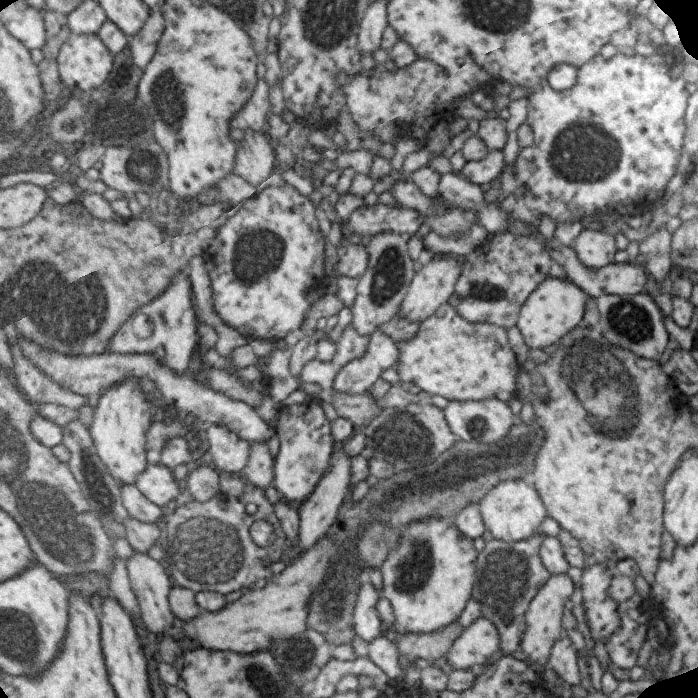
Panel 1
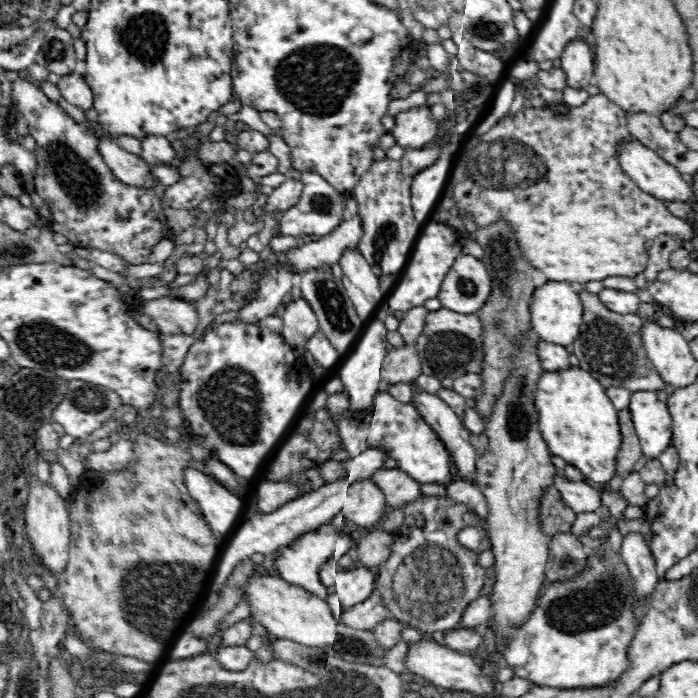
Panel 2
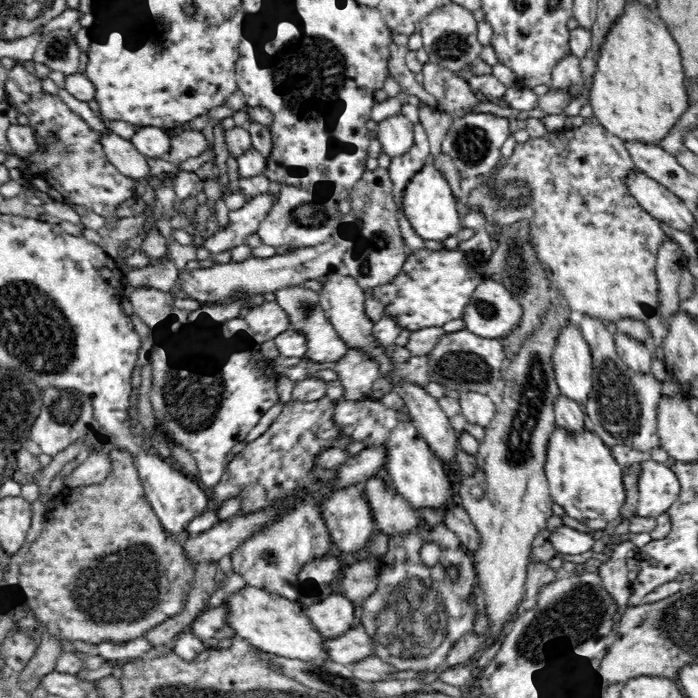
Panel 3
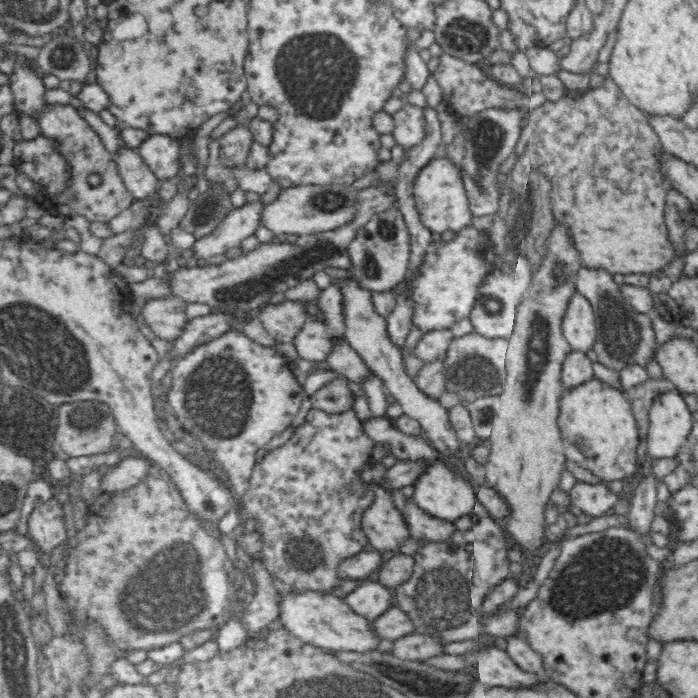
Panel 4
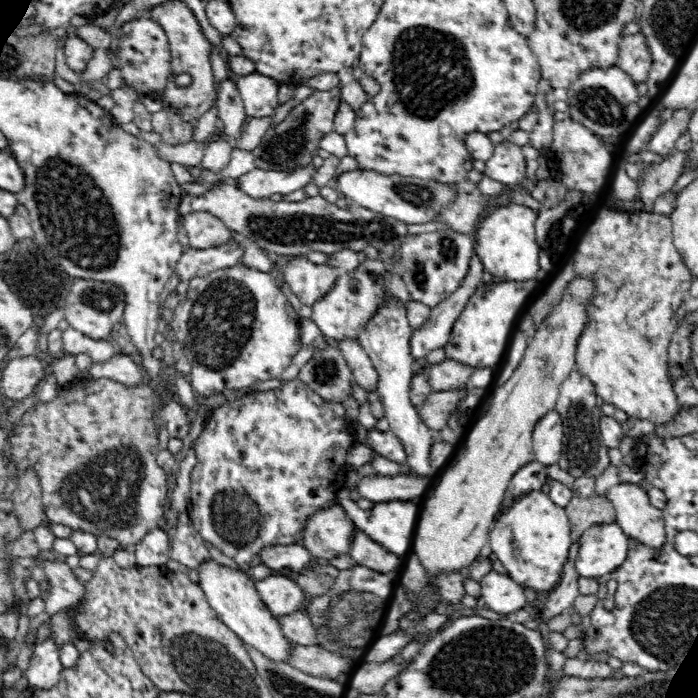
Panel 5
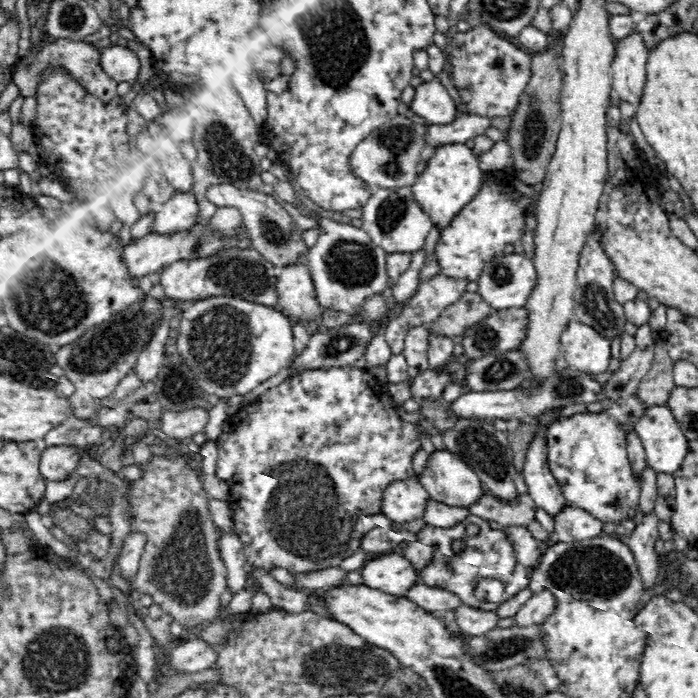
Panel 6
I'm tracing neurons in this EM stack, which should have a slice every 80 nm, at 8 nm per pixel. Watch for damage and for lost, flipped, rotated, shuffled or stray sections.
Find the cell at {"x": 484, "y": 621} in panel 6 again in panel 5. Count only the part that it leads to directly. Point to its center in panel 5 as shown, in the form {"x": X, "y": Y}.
{"x": 317, "y": 660}

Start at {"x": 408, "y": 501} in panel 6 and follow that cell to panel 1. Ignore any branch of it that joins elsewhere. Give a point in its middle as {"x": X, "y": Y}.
{"x": 232, "y": 456}

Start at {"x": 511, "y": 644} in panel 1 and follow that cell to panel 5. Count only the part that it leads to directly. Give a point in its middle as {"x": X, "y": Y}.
{"x": 585, "y": 455}

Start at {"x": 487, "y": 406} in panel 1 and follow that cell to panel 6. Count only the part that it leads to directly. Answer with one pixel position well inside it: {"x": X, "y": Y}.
{"x": 507, "y": 282}

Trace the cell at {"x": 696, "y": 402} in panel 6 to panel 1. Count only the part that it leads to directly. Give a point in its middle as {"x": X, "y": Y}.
{"x": 544, "y": 619}

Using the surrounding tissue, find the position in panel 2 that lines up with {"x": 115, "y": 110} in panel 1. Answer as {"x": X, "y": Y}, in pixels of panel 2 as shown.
{"x": 23, "y": 386}

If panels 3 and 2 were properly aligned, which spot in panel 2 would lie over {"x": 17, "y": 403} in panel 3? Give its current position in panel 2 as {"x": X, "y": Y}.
{"x": 40, "y": 393}

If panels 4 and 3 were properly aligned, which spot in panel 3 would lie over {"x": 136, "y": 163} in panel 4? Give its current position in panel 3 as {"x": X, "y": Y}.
{"x": 131, "y": 153}

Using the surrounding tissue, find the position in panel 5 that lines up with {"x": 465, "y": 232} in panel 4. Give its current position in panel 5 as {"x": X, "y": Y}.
{"x": 522, "y": 284}

